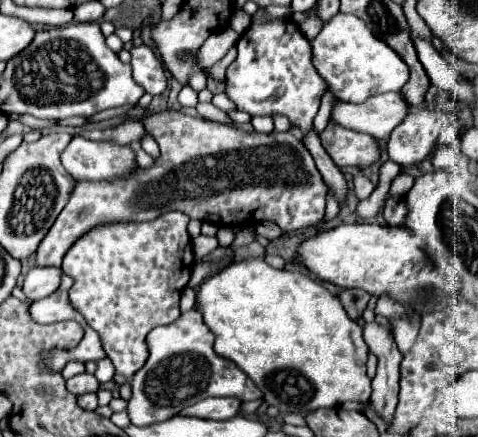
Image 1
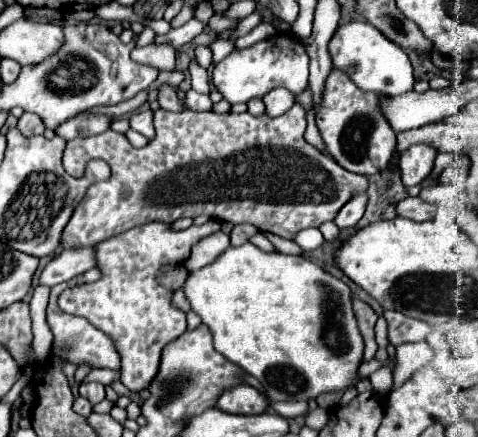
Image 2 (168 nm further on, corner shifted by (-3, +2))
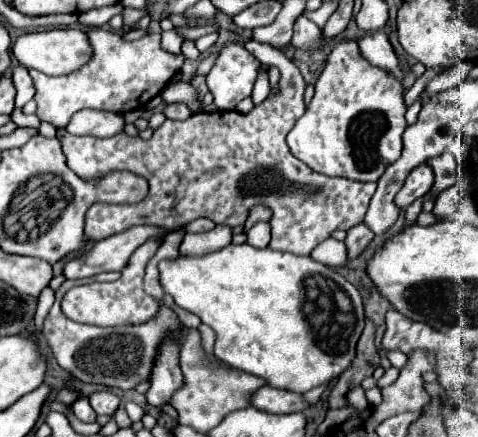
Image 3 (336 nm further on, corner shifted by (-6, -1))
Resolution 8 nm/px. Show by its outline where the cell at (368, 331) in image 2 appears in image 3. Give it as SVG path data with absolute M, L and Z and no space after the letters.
M367 318L363 334L361 334L361 338L357 342L357 356L355 356L351 368L347 368L347 372L343 372L339 376L339 380L335 382L335 386L331 388L329 408L347 406L347 402L343 400L347 390L351 386L359 386L361 380L371 376L373 370L379 366L379 354L377 354L377 348L373 344L373 338L375 338L375 324Z

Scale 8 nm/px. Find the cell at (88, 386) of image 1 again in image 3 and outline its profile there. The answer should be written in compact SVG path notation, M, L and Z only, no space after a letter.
M93 392L89 400L97 414L115 414L115 408L121 404L119 396L115 396L113 392Z

